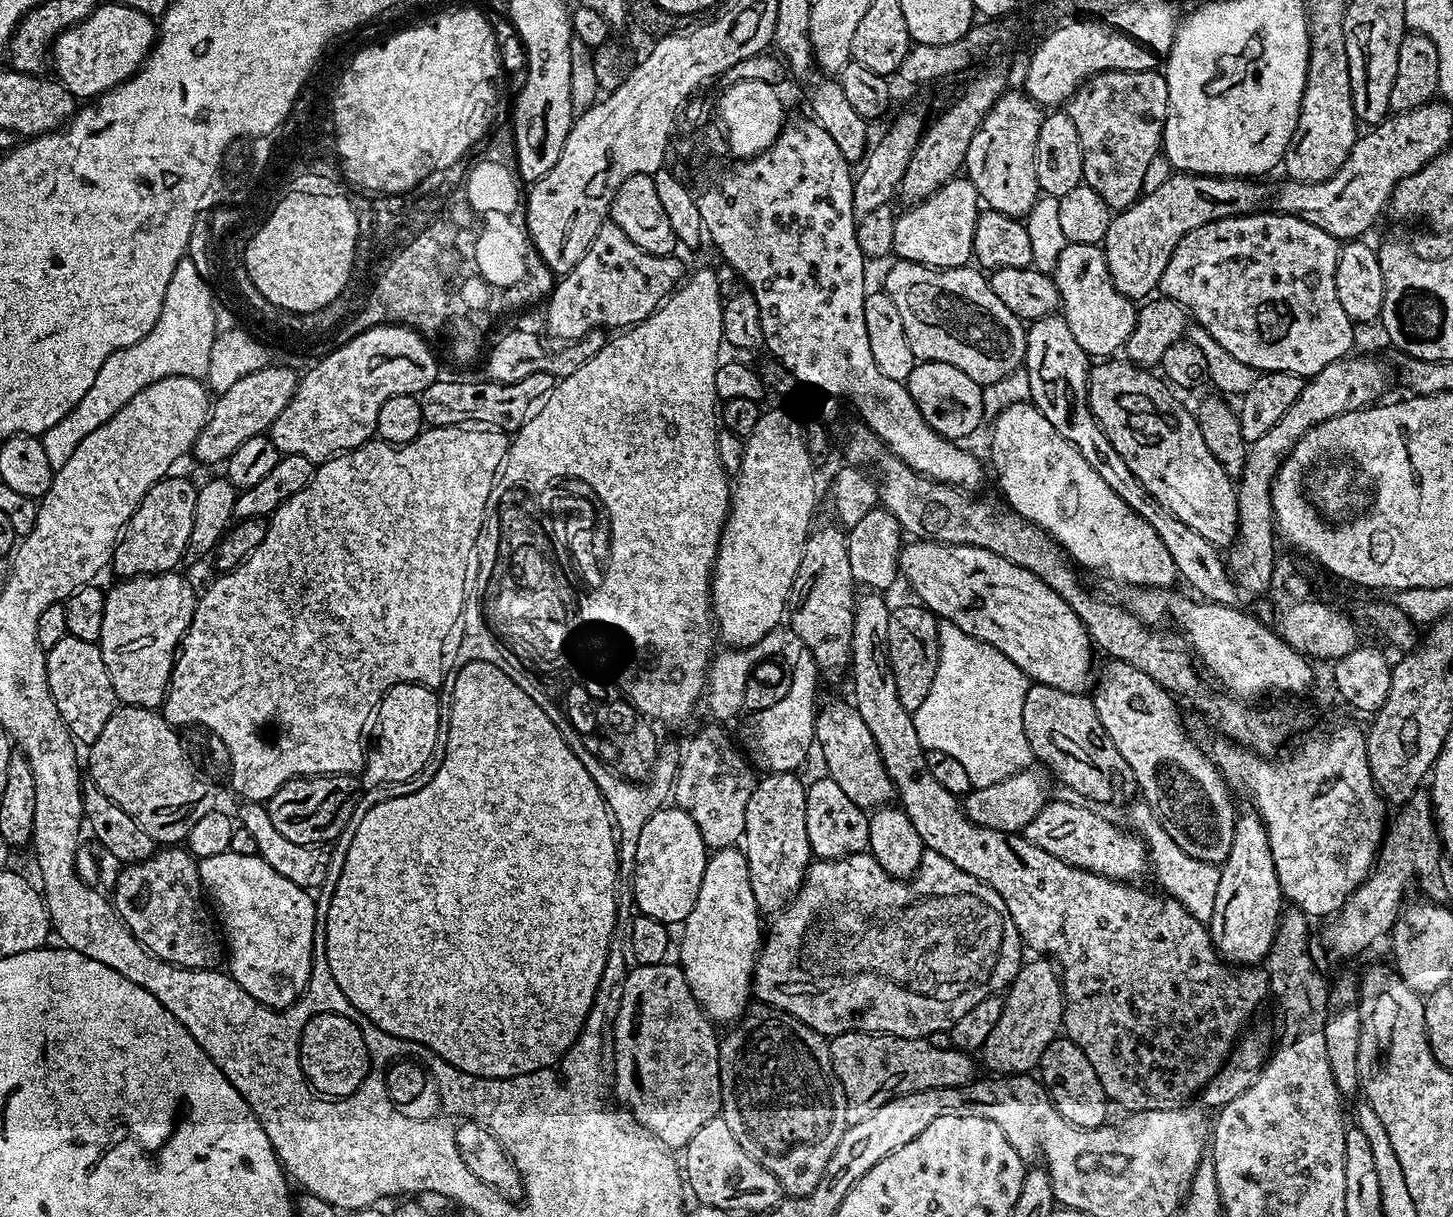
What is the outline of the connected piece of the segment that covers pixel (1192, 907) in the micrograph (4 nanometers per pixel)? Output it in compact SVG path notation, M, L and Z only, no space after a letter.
M1137 800L1126 810L1125 825L1129 831L1136 832L1144 841L1149 851L1149 867L1155 874L1157 882L1172 899L1179 901L1194 918L1207 923L1213 917L1215 895L1218 894L1218 883L1221 878L1219 865L1201 862L1190 857L1174 843L1174 838L1167 834L1161 822L1154 815L1148 803Z

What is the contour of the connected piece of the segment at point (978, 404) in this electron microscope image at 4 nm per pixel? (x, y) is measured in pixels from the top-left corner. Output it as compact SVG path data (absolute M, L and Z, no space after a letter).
M933 360L917 363L915 370L908 375L906 387L924 421L947 440L964 442L967 436L975 434L980 420L985 419L982 385L974 382L974 378L970 378L962 370L958 370L958 366Z

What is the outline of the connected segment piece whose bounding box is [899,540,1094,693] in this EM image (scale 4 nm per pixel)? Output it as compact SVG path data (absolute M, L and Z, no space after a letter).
M916 540L908 542L900 549L900 570L899 575L908 579L910 587L916 591L915 599L919 601L923 607L930 609L938 618L943 618L947 623L958 626L958 630L966 630L966 634L978 637L982 642L986 642L990 646L994 646L1002 654L1006 654L1006 658L1010 658L1010 662L1014 662L1014 666L1018 666L1024 671L1029 681L1045 684L1046 686L1054 686L1058 690L1066 690L1067 692L1083 693L1084 688L1094 676L1094 668L1092 672L1092 652L1094 653L1094 645L1092 639L1088 637L1088 631L1084 629L1084 623L1078 618L1078 614L1074 614L1074 610L1070 610L1070 606L1062 598L1058 598L1058 594L1054 594L1054 590L1050 590L1050 586L1046 586L1046 582L1042 582L1042 578L1038 578L1030 570L1026 570L1022 566L1018 566L1014 562L1010 562L1006 558L1002 558L998 554L994 554L990 550L982 550L978 546L966 546L965 544L935 544L932 540Z

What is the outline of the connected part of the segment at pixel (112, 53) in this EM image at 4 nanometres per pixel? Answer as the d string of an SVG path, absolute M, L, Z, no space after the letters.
M115 2L97 3L94 14L80 24L75 24L52 44L50 68L70 94L77 98L95 98L111 88L126 82L139 68L144 67L148 53L156 42L158 24L153 17L142 14L130 6L118 6Z

